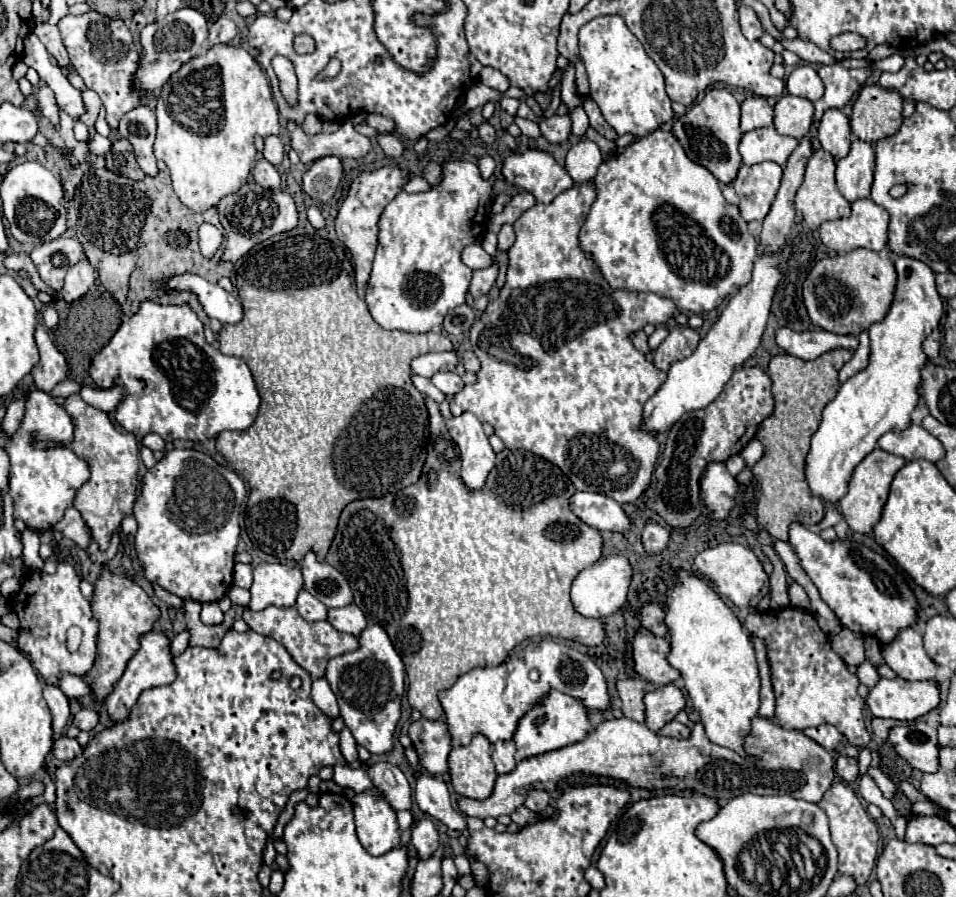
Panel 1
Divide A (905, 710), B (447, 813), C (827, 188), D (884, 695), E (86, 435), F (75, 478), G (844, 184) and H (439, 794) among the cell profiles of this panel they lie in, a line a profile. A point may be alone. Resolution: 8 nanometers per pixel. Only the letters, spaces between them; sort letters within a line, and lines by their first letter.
A D
B H
C
E
F
G

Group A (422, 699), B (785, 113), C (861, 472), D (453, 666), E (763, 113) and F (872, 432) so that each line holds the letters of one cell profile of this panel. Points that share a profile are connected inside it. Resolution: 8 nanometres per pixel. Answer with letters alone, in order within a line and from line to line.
A D
B
C
E
F

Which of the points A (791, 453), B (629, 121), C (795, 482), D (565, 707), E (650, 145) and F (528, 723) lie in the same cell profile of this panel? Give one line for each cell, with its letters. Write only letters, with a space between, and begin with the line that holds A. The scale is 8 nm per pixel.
A C
B
D F
E

